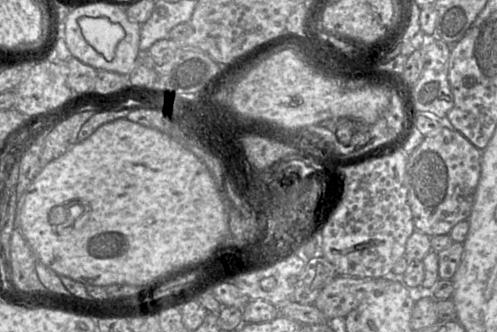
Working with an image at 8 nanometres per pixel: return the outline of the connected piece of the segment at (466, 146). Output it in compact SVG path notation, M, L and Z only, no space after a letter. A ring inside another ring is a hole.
M445 123L439 132L424 136L423 141L408 154L408 204L416 231L429 237L449 235L456 224L468 219L480 178L481 151Z

